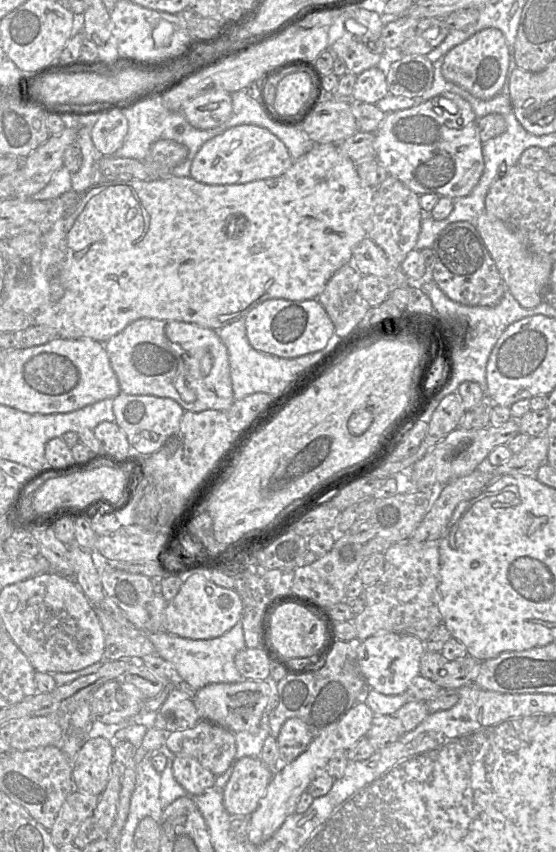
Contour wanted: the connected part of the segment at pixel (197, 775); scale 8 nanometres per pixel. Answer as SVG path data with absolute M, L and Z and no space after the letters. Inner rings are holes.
M175 755L171 768L175 780L189 793L188 796L199 795L215 785L216 776L193 757Z

